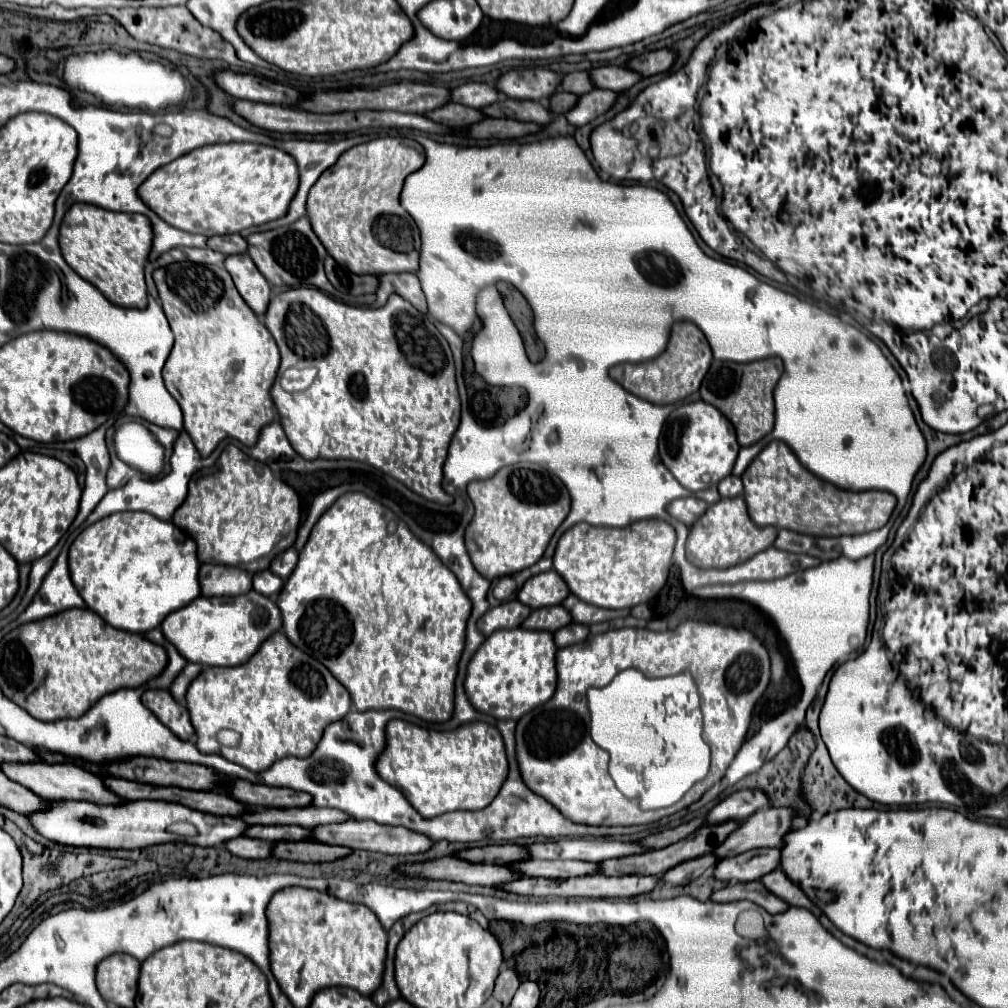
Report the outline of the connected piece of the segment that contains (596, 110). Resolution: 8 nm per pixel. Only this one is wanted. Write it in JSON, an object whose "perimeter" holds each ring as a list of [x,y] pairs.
{"perimeter":[[[593,89],[585,95],[581,95],[575,103],[575,107],[565,115],[567,121],[575,127],[581,127],[585,123],[589,123],[591,119],[595,119],[597,115],[605,113],[613,101],[615,101],[617,93],[615,91],[607,91],[607,89]]]}

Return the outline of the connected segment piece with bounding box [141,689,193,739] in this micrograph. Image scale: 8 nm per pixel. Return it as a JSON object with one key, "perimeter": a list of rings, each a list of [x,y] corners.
{"perimeter":[[[147,689],[143,693],[143,705],[149,707],[159,721],[169,727],[179,739],[193,737],[193,725],[189,721],[189,711],[181,707],[167,689]]]}

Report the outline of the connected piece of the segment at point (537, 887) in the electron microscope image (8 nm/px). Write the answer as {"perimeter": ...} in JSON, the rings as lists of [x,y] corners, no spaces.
{"perimeter":[[[585,875],[585,877],[571,877],[571,879],[515,879],[515,883],[503,883],[495,889],[527,895],[527,897],[635,897],[641,893],[649,893],[659,883],[657,877],[639,877],[639,875],[625,875],[625,877],[605,877],[605,875]]]}

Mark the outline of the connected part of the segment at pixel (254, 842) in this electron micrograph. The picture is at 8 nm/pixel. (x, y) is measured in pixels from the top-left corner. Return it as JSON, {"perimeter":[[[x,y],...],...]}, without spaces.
{"perimeter":[[[243,835],[229,839],[225,845],[227,845],[229,853],[243,857],[243,859],[263,859],[263,857],[271,855],[271,843],[261,841],[261,839],[243,837]]]}

